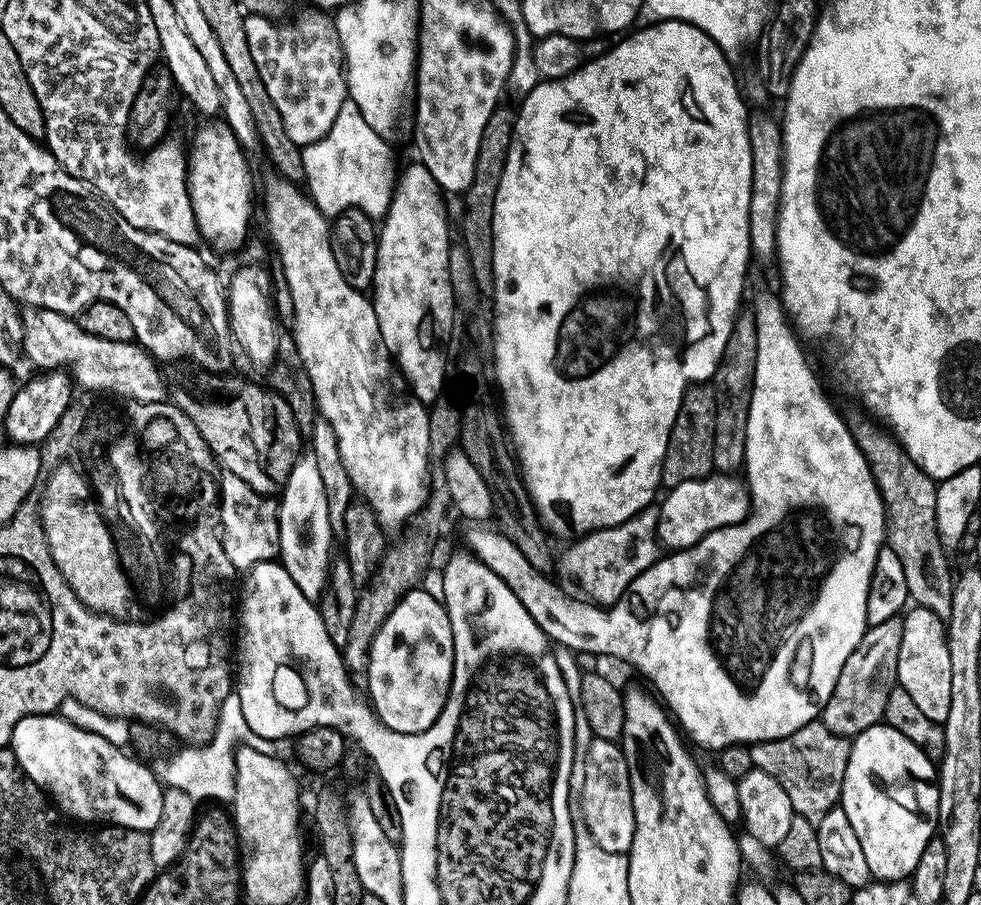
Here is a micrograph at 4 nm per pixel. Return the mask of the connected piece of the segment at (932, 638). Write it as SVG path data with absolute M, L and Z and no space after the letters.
M920 605L903 615L903 630L897 658L897 683L914 698L918 710L936 723L945 723L950 710L951 658L947 645L945 621Z

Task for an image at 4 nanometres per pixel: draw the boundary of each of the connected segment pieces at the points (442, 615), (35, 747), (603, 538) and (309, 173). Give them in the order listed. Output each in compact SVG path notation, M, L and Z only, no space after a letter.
M413 590L407 592L394 606L392 613L382 622L378 634L372 640L372 649L368 651L367 699L372 711L392 732L418 734L424 732L442 714L442 706L448 697L452 685L454 670L454 634L450 626L448 612L443 603L428 592Z
M45 714L27 716L17 722L10 734L10 747L24 773L50 797L51 803L65 817L73 816L68 817L73 821L100 820L96 822L147 833L151 833L152 828L158 826L158 818L162 818L165 789L157 773L153 769L151 772L146 765L139 764L134 757L127 756L127 751L123 747L113 745L111 739L79 729L59 714Z
M639 515L634 519L628 519L625 523L616 527L600 528L598 531L581 535L558 560L558 572L570 579L576 580L582 589L586 590L585 595L601 607L611 607L624 596L629 585L638 574L645 572L650 565L654 564L660 552L660 544L657 537L651 532L644 532L646 526L646 516Z
M350 98L338 112L338 118L334 118L334 126L318 142L312 144L316 150L320 148L320 158L324 156L334 156L334 164L338 168L305 168L303 183L306 187L307 195L310 197L316 209L329 218L335 218L343 214L346 210L357 208L368 215L373 222L379 221L388 212L388 207L392 201L394 191L394 174L392 178L392 152L388 149L389 141L380 134L375 133L370 128L367 118L363 116L362 110Z

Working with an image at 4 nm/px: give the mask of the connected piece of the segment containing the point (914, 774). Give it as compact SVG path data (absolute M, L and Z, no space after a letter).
M879 722L851 737L852 749L846 762L846 774L840 788L839 807L846 810L858 843L866 853L866 866L880 882L907 881L918 866L927 844L937 835L939 825L939 790L937 765L906 734L898 734L888 724Z

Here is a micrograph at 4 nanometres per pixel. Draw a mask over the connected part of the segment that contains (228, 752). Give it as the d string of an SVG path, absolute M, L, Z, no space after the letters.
M229 694L224 699L224 707L220 710L220 719L216 721L216 730L207 742L196 742L191 746L180 746L180 749L158 768L158 776L168 788L177 788L197 802L231 802L236 789L234 775L233 752L237 747L236 732L248 732L244 715L240 709L240 700Z

